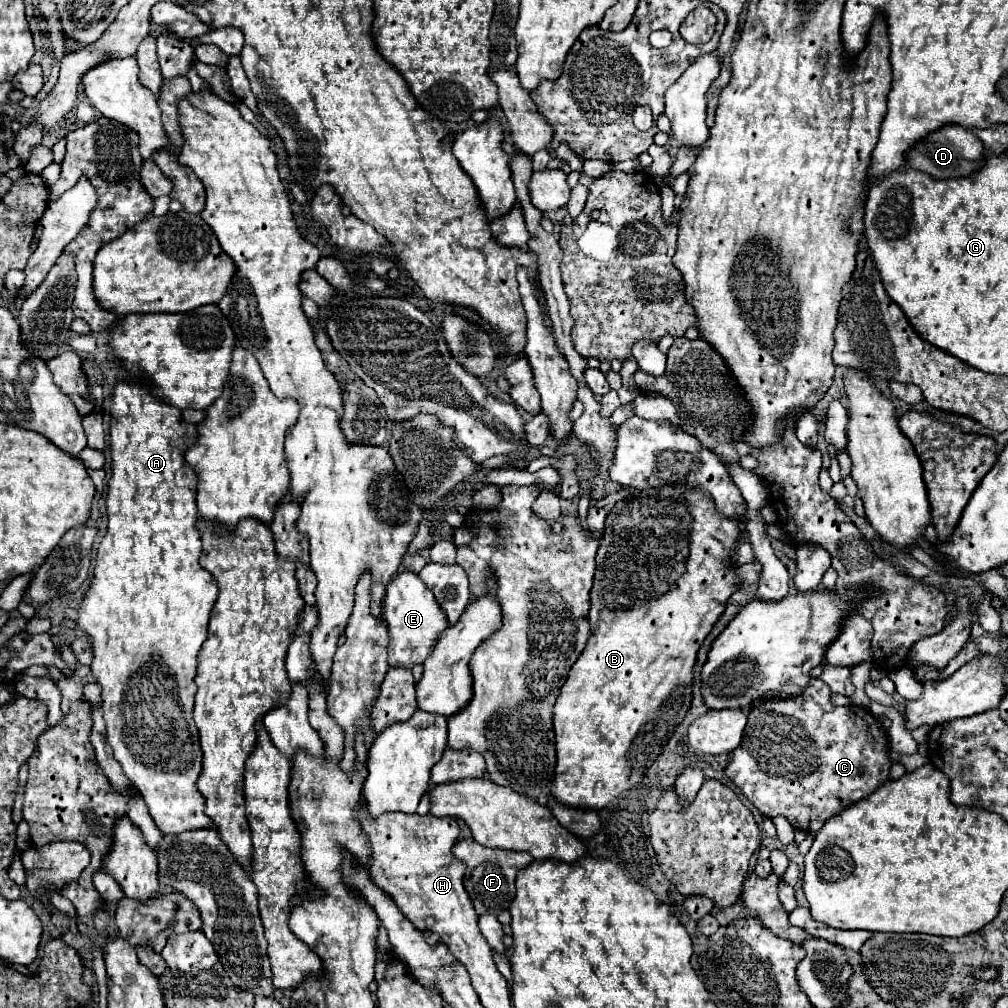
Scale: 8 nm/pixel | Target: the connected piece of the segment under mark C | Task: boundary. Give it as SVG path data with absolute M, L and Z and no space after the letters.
M809 686L801 696L751 708L743 742L729 754L725 776L763 816L785 816L795 830L815 834L827 818L873 794L887 782L889 768L889 742L877 718L859 706L835 706L829 686Z

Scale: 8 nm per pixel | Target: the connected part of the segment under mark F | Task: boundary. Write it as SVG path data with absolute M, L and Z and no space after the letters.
M465 838L459 840L453 846L453 854L465 862L467 870L465 870L465 890L469 894L469 898L473 900L473 906L477 910L477 914L499 914L501 910L507 910L511 900L515 898L515 876L521 868L529 866L529 862L533 862L531 854L525 852L507 852L507 850L491 850L485 848L481 844L477 844L473 838Z

